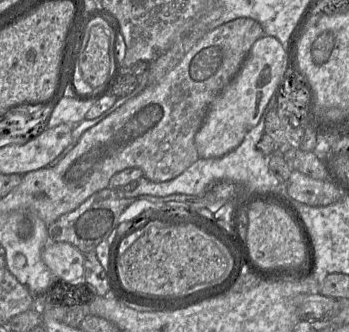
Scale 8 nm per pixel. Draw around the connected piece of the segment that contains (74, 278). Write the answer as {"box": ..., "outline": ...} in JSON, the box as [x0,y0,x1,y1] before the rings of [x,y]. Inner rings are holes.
{"box":[41,241,86,284],"outline":[[[49,241],[42,250],[41,257],[56,279],[62,279],[69,284],[86,283],[84,254],[74,245]]]}

